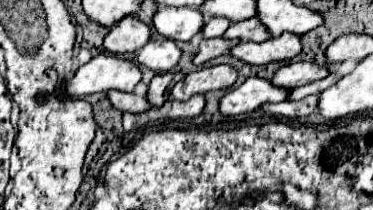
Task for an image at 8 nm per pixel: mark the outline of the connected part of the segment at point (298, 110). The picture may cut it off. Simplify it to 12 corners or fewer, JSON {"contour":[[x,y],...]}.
{"contour":[[319,95],[301,101],[267,103],[265,113],[305,117],[317,109]]}

